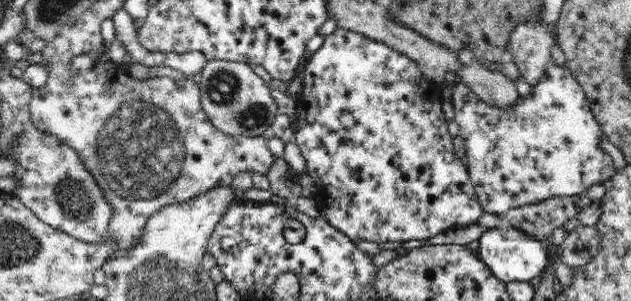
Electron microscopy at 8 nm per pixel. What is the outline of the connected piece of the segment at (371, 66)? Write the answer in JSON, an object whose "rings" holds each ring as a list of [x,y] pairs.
{"rings":[[[337,28],[333,33],[324,37],[321,47],[308,55],[307,60],[302,66],[303,90],[297,96],[297,129],[294,133],[296,144],[301,148],[301,153],[306,161],[306,171],[312,177],[317,188],[316,200],[323,210],[325,219],[344,233],[350,240],[373,241],[385,243],[387,241],[411,241],[411,239],[431,239],[439,233],[464,228],[477,224],[479,217],[483,213],[481,204],[470,179],[467,166],[459,159],[453,150],[453,138],[447,131],[447,119],[441,109],[440,91],[437,85],[431,83],[423,76],[423,72],[412,59],[405,54],[385,45],[381,41],[373,41],[355,33],[351,29]]]}

